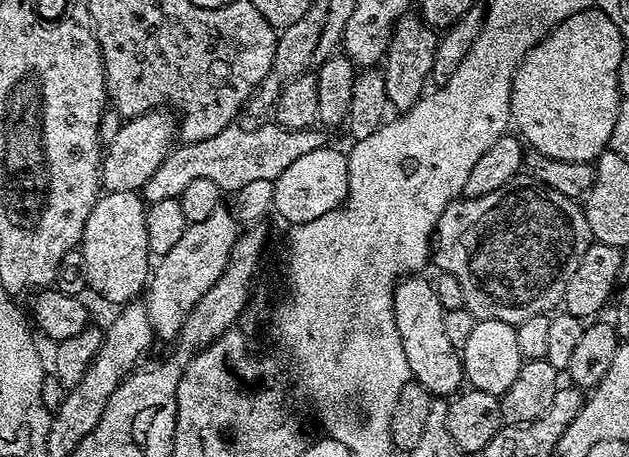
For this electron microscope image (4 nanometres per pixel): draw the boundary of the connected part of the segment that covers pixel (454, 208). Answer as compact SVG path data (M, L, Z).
M520 174L505 186L493 190L493 194L484 196L468 196L456 198L437 218L435 223L435 235L433 237L433 264L439 272L448 272L461 282L461 290L465 290L465 306L474 314L476 320L500 320L506 324L517 325L525 322L525 318L533 318L533 314L546 316L554 313L562 305L565 286L569 286L569 278L577 271L577 262L581 262L581 254L593 243L591 227L587 221L587 215L583 213L582 207L576 201L570 200L565 194L557 194L548 184L535 180L532 176Z

